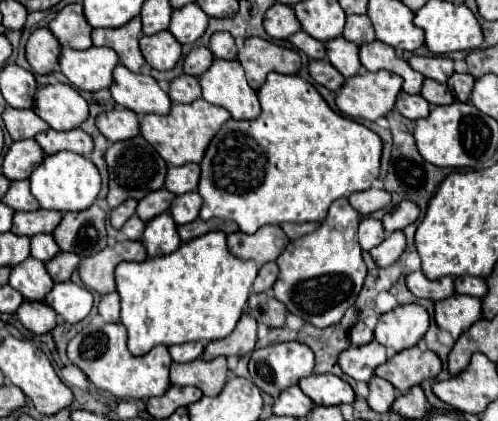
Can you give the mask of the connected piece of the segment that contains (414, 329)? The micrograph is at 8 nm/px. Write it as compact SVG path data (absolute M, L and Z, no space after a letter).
M399 305L379 317L375 327L375 341L399 353L411 349L429 329L429 313L421 305Z

